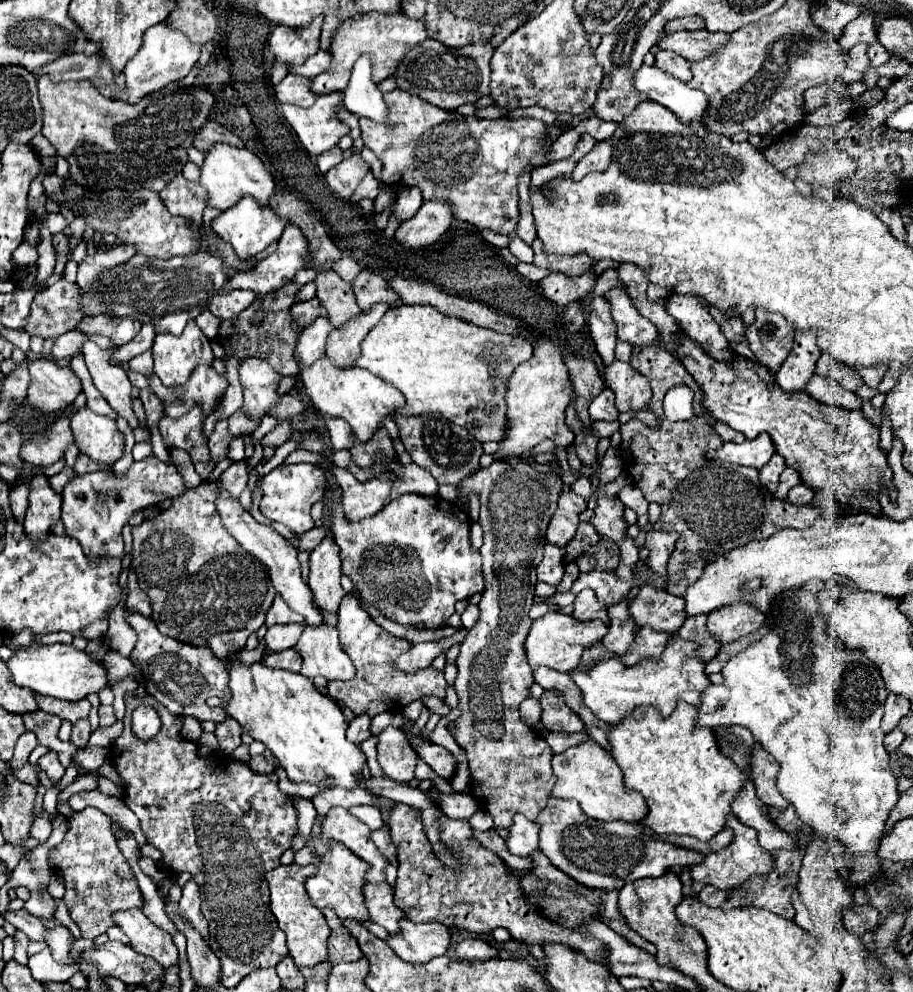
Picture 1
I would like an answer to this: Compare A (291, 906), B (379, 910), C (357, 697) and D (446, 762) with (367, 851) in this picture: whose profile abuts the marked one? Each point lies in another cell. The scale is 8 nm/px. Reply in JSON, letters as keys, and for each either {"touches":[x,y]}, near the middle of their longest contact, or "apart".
{"A":"apart","B":{"touches":[376,882]},"C":"apart","D":"apart"}

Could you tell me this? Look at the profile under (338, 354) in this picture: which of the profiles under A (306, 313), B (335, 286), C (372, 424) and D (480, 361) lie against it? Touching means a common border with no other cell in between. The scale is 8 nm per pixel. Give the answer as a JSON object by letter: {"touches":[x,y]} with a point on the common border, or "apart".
{"A":"apart","B":{"touches":[348,320]},"C":{"touches":[335,364]},"D":{"touches":[368,333]}}

